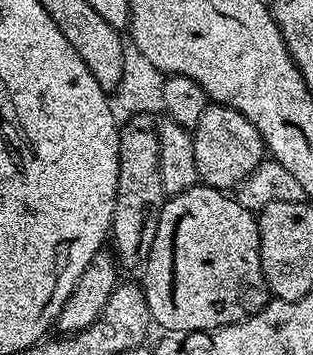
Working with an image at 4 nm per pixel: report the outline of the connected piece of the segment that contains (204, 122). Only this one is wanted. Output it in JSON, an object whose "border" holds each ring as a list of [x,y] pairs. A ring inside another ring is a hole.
{"border":[[[206,104],[192,134],[197,176],[204,184],[216,189],[236,190],[267,157],[265,140],[259,135],[255,123],[226,105]]]}

